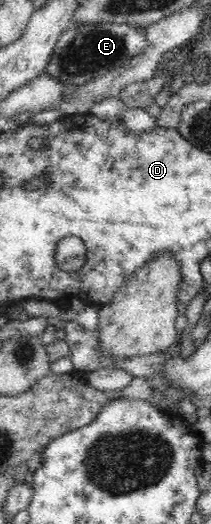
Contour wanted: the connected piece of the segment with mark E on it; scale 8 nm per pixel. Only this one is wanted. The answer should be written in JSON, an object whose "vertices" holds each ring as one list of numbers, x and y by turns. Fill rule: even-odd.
{"vertices":[[124,23,75,24,65,30,58,39,46,72,68,87,83,85,108,71,123,68,133,57,147,51,142,29]]}

